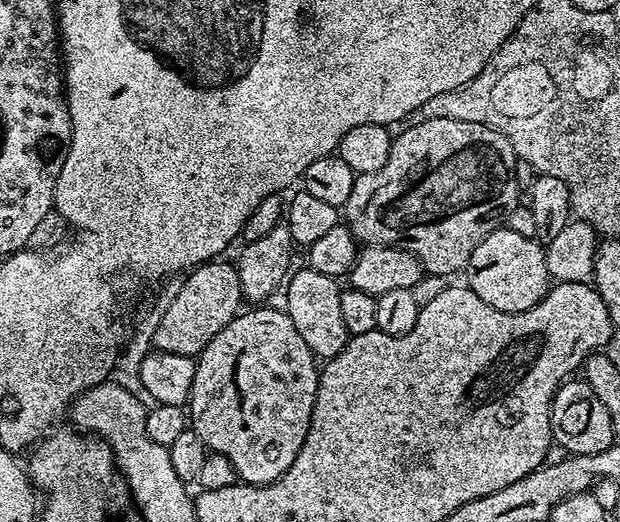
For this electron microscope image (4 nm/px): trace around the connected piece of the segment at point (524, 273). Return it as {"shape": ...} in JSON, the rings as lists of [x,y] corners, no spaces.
{"shape":[[[507,227],[498,228],[490,235],[486,235],[486,239],[478,243],[478,247],[474,247],[474,255],[470,255],[466,266],[466,274],[468,273],[466,284],[474,291],[474,295],[478,295],[478,299],[490,303],[490,307],[498,307],[498,311],[511,313],[526,311],[538,304],[550,288],[544,250],[545,246],[539,240],[518,235],[518,231],[510,231]]]}

